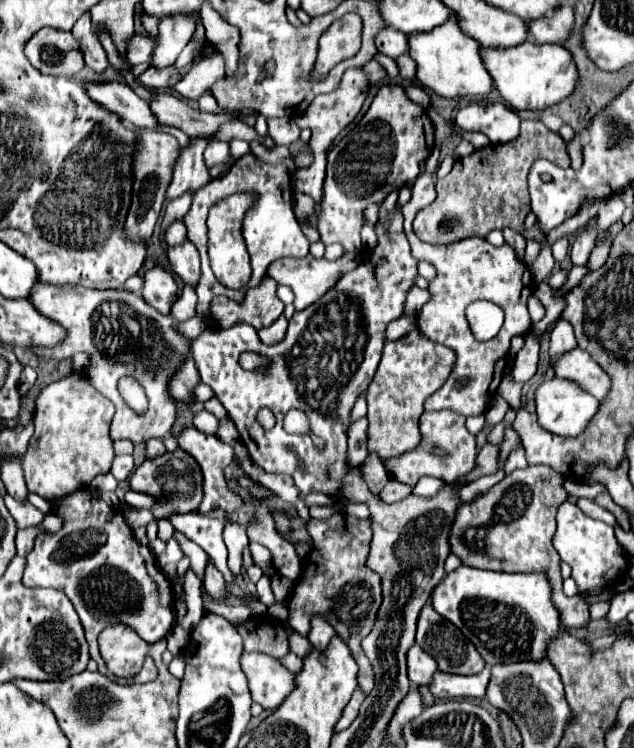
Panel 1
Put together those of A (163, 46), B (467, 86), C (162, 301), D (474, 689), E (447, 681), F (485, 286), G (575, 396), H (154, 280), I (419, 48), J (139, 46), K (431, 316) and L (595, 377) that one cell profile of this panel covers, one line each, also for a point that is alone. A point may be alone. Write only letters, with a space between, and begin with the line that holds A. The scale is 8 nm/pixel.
A
B I
C H
D E
F K
G
J
L

